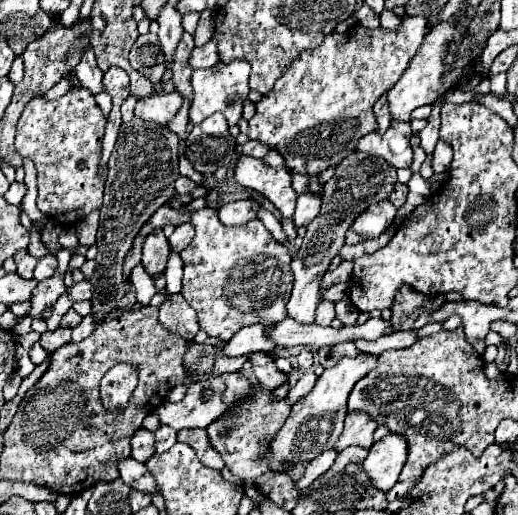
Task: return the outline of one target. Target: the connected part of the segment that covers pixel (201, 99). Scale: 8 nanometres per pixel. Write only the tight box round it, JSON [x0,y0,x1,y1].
[190,60,250,126]

